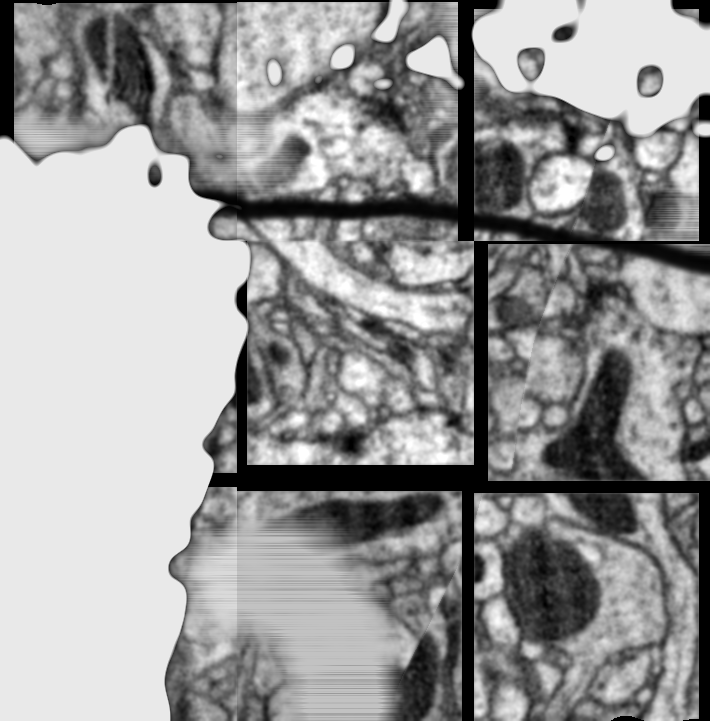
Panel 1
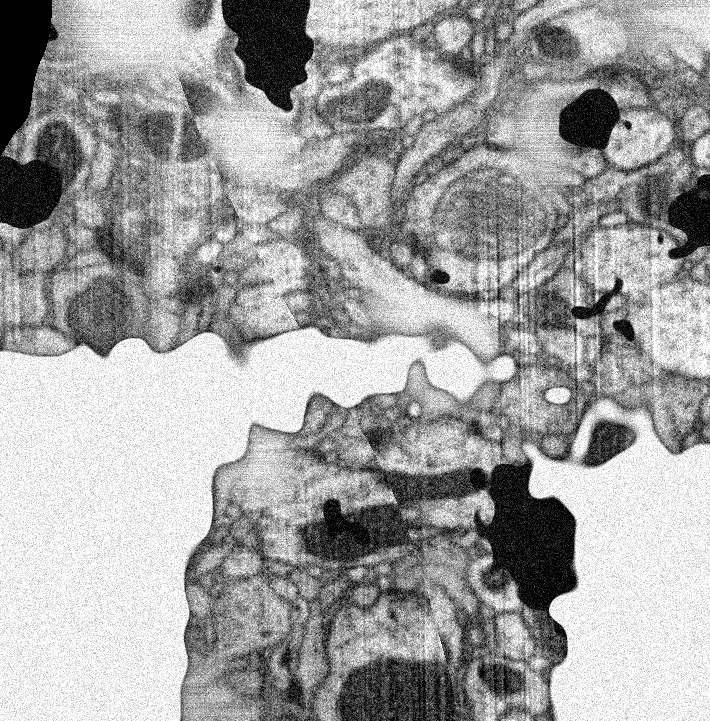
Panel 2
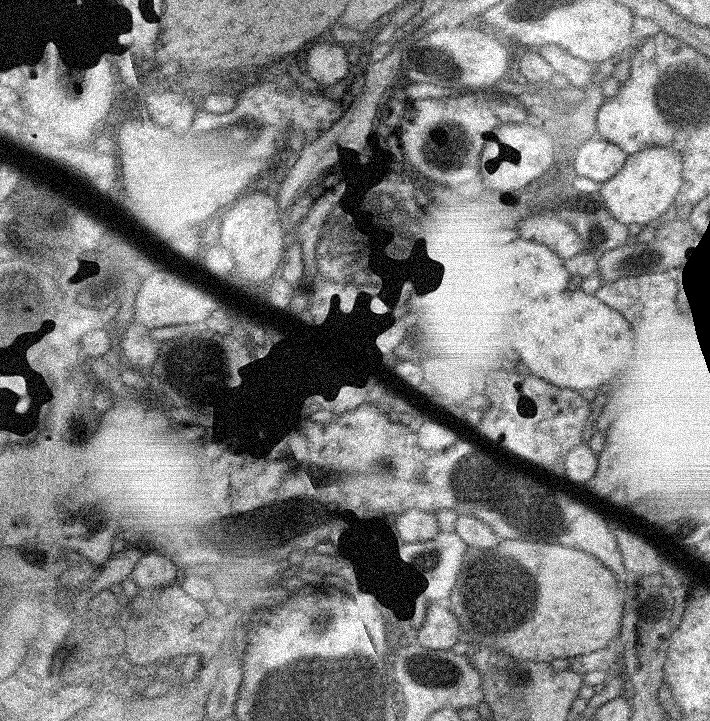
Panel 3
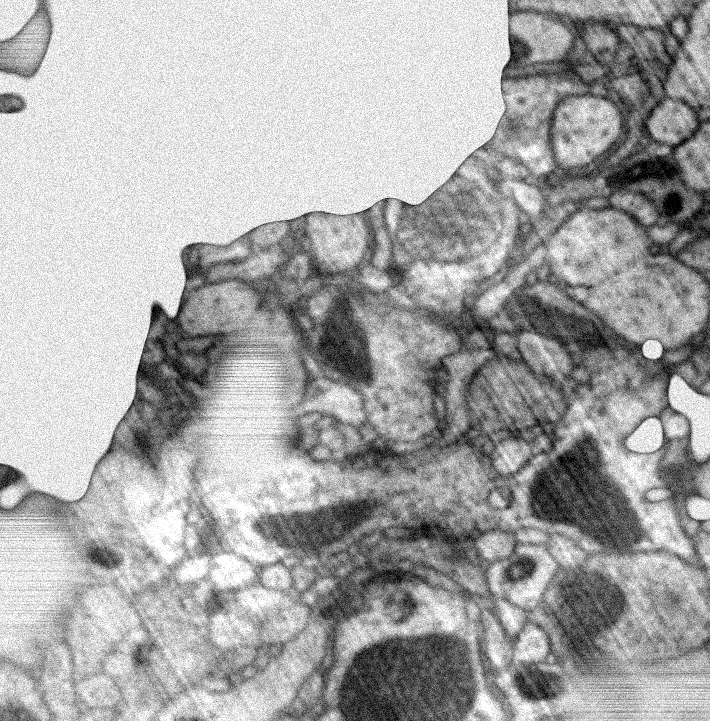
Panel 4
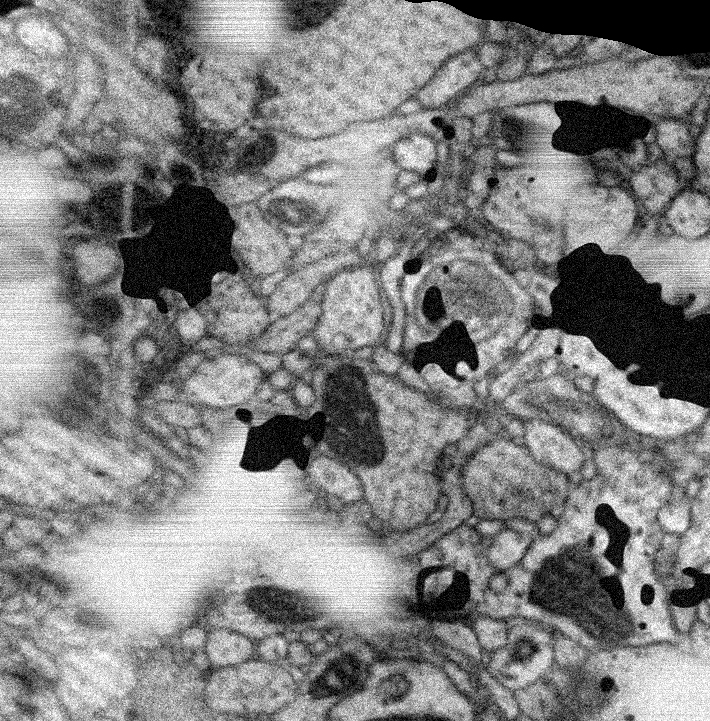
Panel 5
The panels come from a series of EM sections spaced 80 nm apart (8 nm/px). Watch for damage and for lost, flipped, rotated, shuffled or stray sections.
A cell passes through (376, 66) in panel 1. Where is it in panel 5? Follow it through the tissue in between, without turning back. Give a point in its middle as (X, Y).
(416, 154)

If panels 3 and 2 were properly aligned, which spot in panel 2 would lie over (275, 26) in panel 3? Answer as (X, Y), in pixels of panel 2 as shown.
(399, 2)

